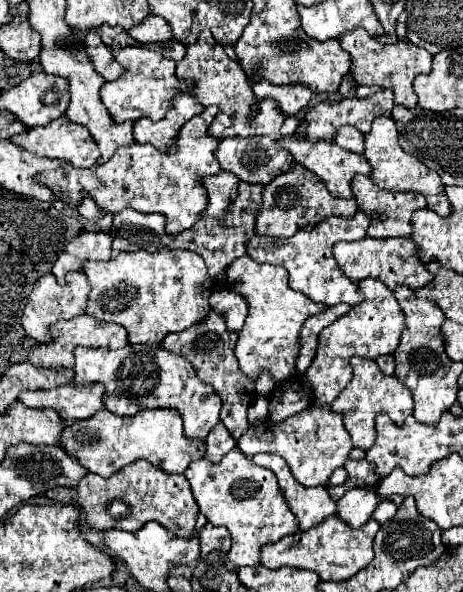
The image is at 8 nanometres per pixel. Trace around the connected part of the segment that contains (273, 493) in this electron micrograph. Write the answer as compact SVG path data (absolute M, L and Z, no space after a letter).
M238 447L222 457L220 463L212 463L210 459L202 457L184 471L184 477L190 481L194 499L200 511L212 525L224 525L232 533L232 549L226 553L226 567L246 567L260 563L260 549L266 543L274 543L284 535L294 533L298 527L294 515L282 501L282 493L276 481L276 475L266 469L254 465Z

